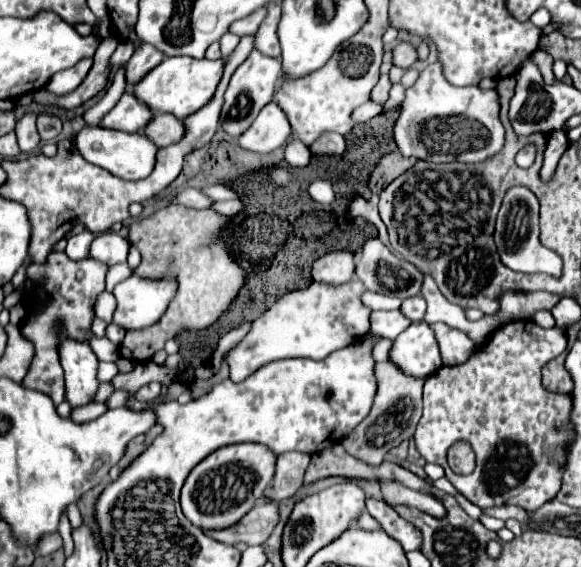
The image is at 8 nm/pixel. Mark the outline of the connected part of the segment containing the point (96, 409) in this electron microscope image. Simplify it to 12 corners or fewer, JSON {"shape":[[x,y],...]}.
{"shape":[[96,402],[72,408],[72,422],[88,422],[106,412],[106,404]]}

